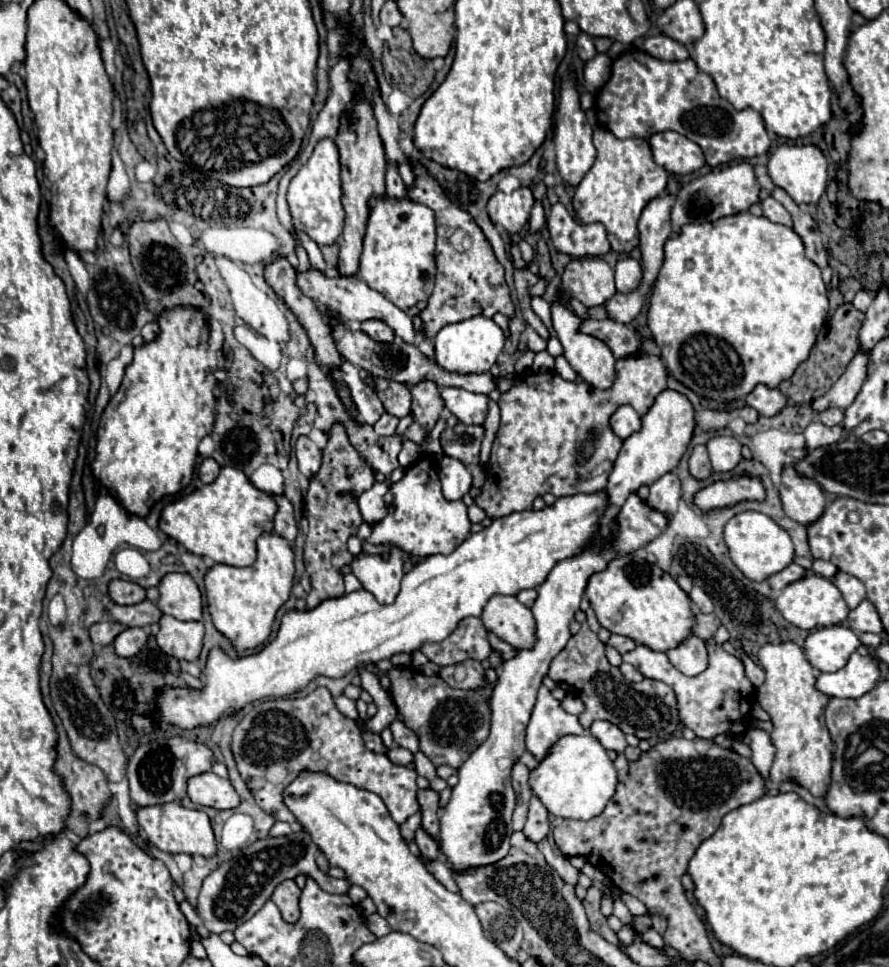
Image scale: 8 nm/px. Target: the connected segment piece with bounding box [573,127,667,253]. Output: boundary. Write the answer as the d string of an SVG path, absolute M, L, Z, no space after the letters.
M597 127L593 133L593 145L597 149L597 159L575 187L575 217L585 225L603 223L611 251L629 253L639 245L639 215L653 197L659 197L665 191L667 171L653 161L651 147L645 139L617 139L609 129Z

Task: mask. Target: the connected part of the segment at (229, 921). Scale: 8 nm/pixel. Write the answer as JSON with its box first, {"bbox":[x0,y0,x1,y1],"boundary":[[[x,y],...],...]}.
{"bbox":[197,829,351,935],"boundary":[[[295,829],[289,837],[275,837],[275,839],[267,837],[253,845],[243,847],[237,857],[219,865],[201,885],[197,897],[197,911],[205,927],[217,935],[223,931],[233,931],[235,927],[251,919],[265,905],[265,901],[271,897],[273,889],[281,881],[295,879],[299,873],[303,873],[305,877],[313,877],[317,885],[327,893],[347,895],[351,883],[347,879],[333,879],[327,873],[319,871],[315,863],[317,851],[319,851],[317,845],[303,829]]]}

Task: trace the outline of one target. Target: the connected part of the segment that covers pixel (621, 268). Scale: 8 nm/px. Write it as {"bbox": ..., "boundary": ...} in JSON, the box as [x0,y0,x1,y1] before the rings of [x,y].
{"bbox":[615,257,641,293],"boundary":[[[621,257],[615,267],[615,287],[619,293],[631,293],[641,283],[641,265],[633,257]]]}

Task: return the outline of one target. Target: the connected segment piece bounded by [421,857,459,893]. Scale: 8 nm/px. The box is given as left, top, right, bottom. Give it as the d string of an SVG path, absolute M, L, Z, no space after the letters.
M421 857L421 861L425 863L427 871L429 871L431 875L435 875L435 879L437 879L439 883L443 883L449 891L453 891L453 893L457 893L457 891L459 891L457 883L455 883L455 879L453 879L453 873L451 873L451 869L449 869L449 865L447 865L447 861L445 861L445 859L427 861L425 857Z

